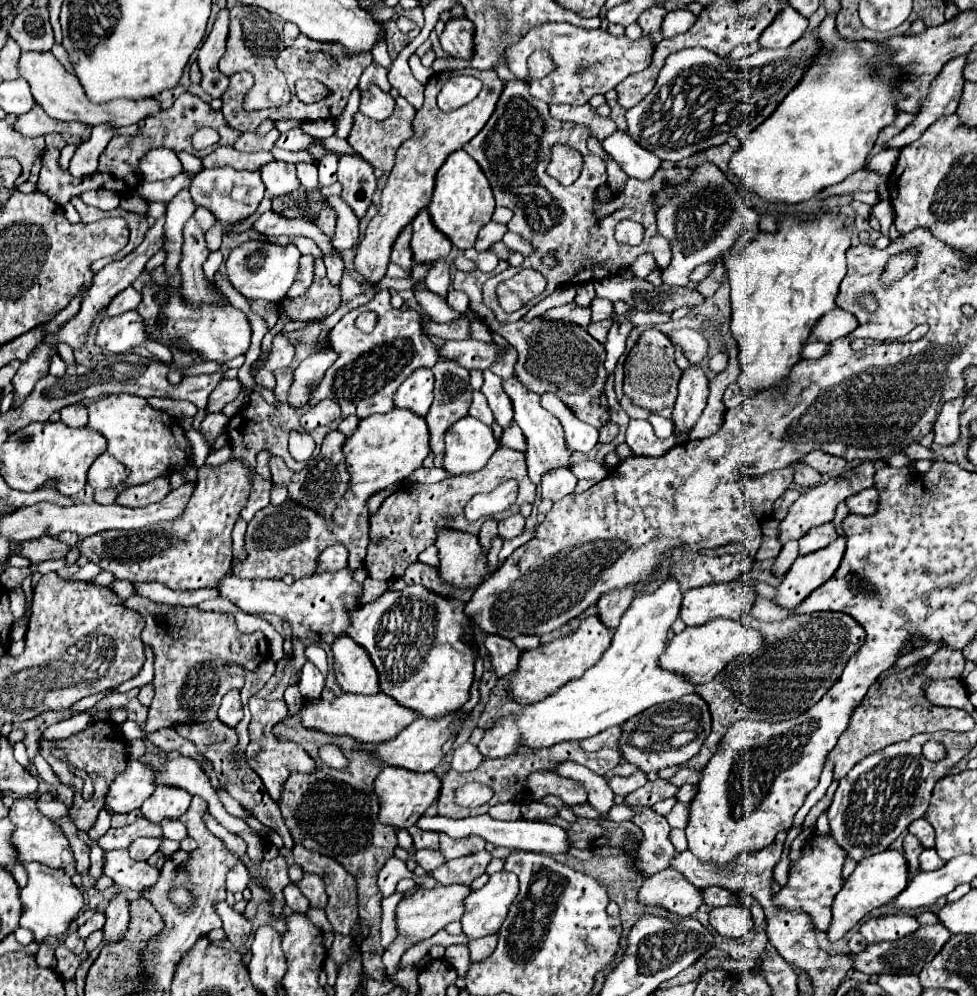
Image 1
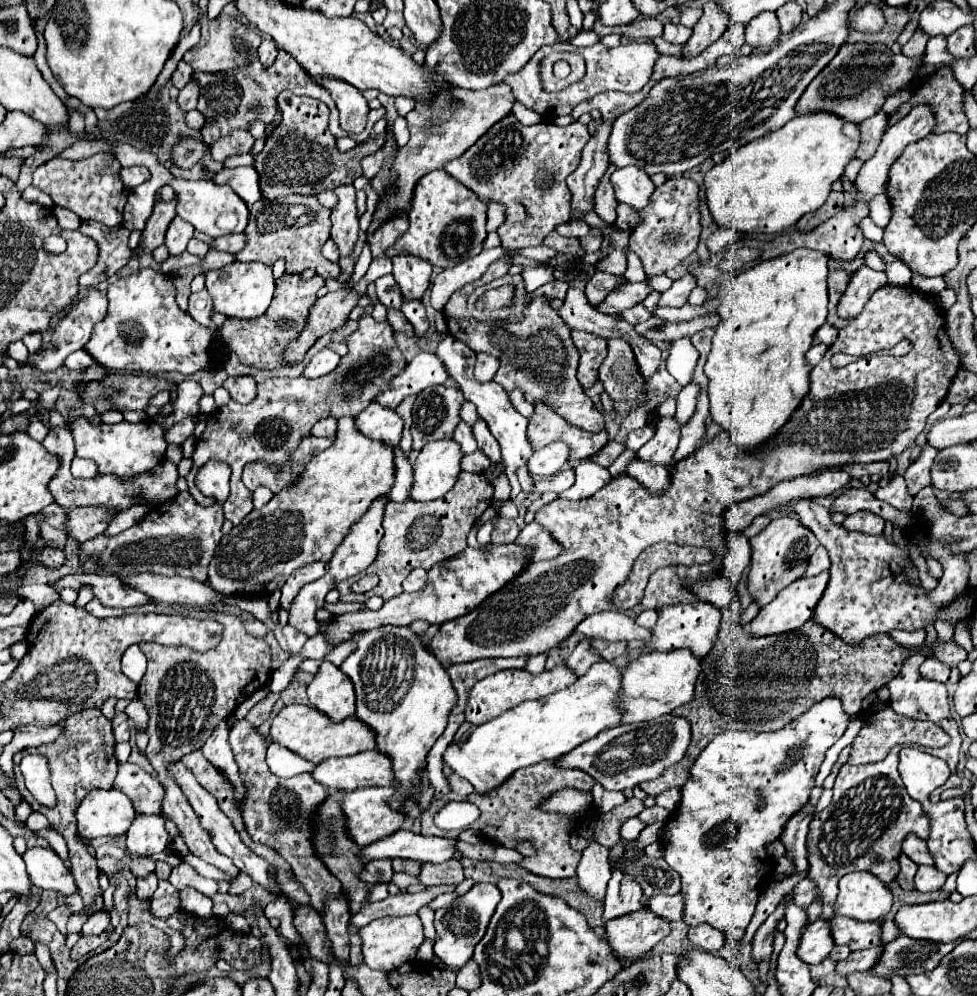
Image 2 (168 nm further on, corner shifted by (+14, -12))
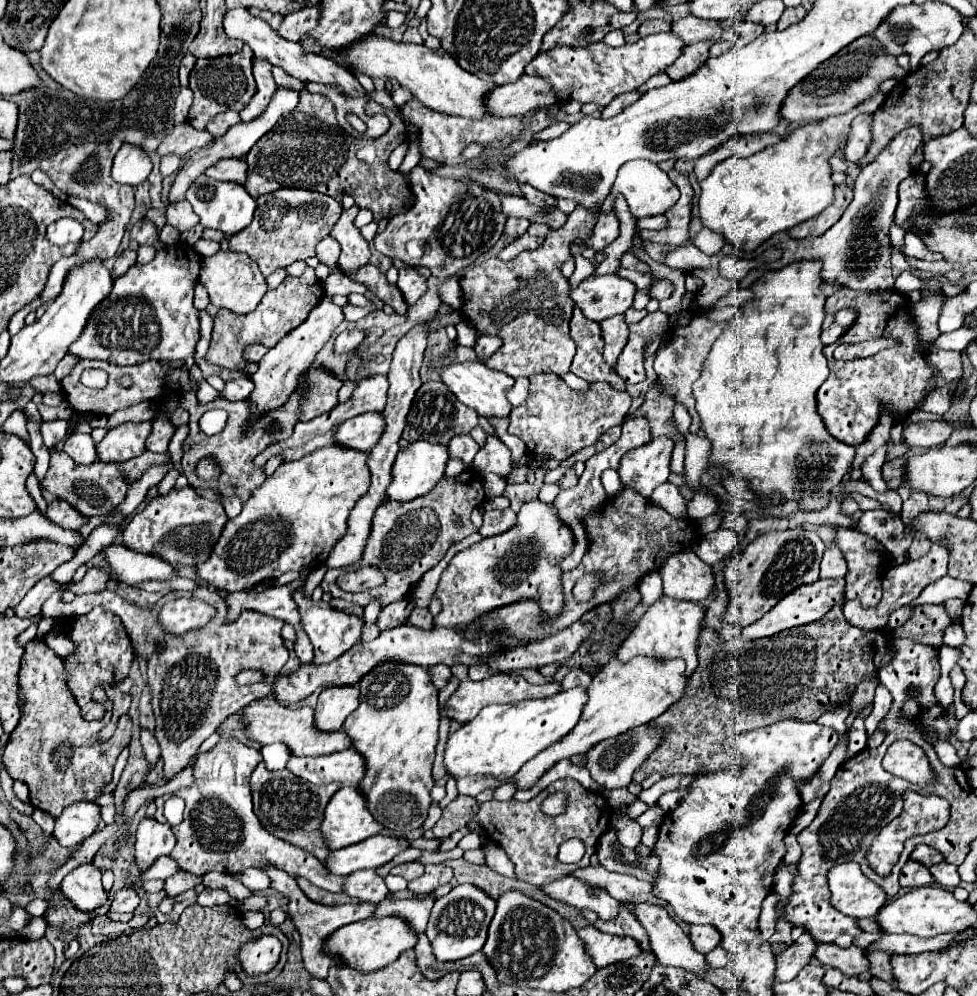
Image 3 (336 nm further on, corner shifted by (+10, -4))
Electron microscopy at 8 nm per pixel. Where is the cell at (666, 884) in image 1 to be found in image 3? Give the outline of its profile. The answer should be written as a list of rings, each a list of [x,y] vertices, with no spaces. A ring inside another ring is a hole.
[[[592,925],[578,931],[578,937],[590,955],[592,963],[602,969],[606,965],[626,961],[630,957],[638,955],[638,945],[634,945],[634,939],[630,937],[610,937],[608,933],[602,933],[594,929]]]

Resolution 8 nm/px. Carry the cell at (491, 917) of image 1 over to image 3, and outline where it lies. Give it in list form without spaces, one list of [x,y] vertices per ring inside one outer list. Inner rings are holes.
[[[458,885],[448,895],[436,899],[426,925],[426,937],[430,939],[432,955],[436,961],[458,961],[480,951],[484,947],[486,931],[494,915],[494,905],[496,901],[474,885]]]

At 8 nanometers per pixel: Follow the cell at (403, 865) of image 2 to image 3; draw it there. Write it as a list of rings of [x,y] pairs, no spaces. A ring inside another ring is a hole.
[[[404,863],[404,865],[392,867],[390,873],[392,875],[400,875],[406,881],[412,881],[412,879],[418,879],[424,873],[424,865],[420,865],[420,863]]]

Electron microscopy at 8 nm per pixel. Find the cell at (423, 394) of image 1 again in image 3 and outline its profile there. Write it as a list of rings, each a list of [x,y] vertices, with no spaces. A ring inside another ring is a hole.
[[[364,413],[340,423],[334,431],[334,443],[346,449],[368,453],[382,435],[382,415]]]

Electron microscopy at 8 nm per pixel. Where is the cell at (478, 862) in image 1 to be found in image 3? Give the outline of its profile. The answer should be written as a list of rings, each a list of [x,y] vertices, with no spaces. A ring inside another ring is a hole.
[[[264,869],[268,873],[268,877],[272,879],[272,889],[284,893],[288,899],[290,899],[290,905],[288,905],[288,913],[294,921],[294,925],[298,927],[300,935],[302,935],[302,959],[304,959],[304,969],[312,975],[312,977],[318,977],[318,979],[326,979],[328,975],[328,969],[330,969],[330,961],[326,961],[326,957],[318,957],[318,947],[322,945],[322,939],[326,939],[334,929],[342,927],[342,925],[348,925],[348,923],[354,923],[354,921],[362,921],[362,919],[368,919],[376,905],[374,903],[358,903],[358,905],[334,905],[334,907],[328,907],[328,905],[320,905],[320,903],[312,903],[306,895],[302,895],[302,891],[298,889],[296,881],[292,877],[286,877],[286,873],[278,873],[278,869]]]

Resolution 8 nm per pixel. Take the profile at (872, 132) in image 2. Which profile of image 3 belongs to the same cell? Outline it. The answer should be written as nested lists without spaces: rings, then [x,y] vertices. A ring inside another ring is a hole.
[[[858,115],[852,125],[850,125],[850,133],[848,133],[848,141],[844,147],[844,159],[858,163],[870,145],[870,117],[872,115]]]

